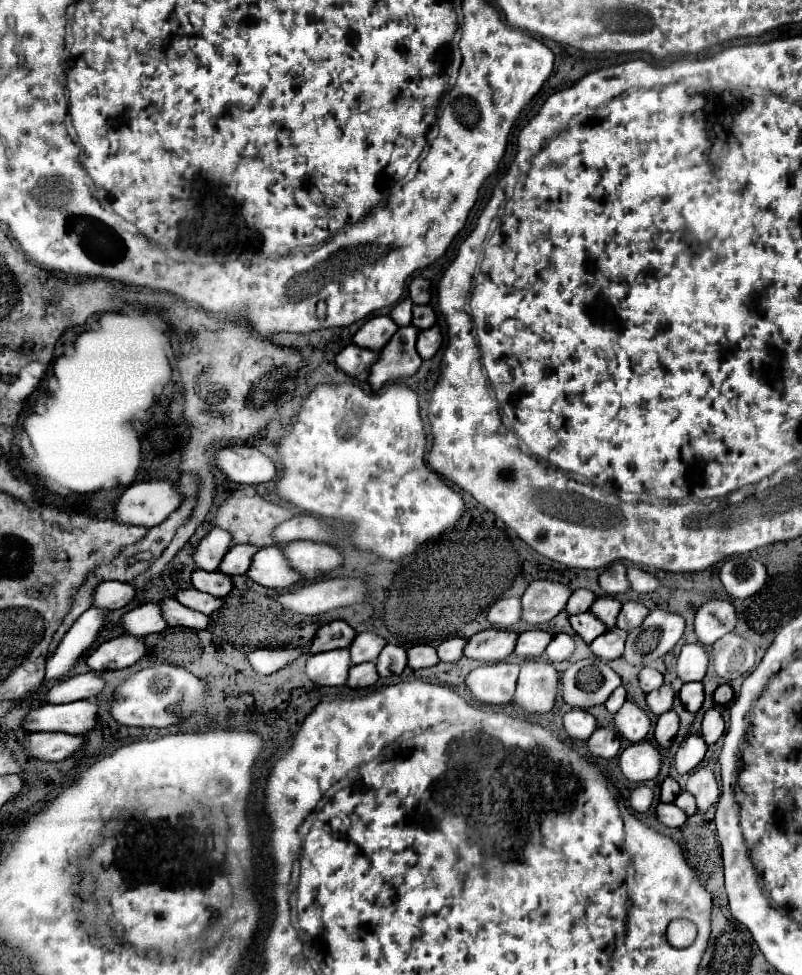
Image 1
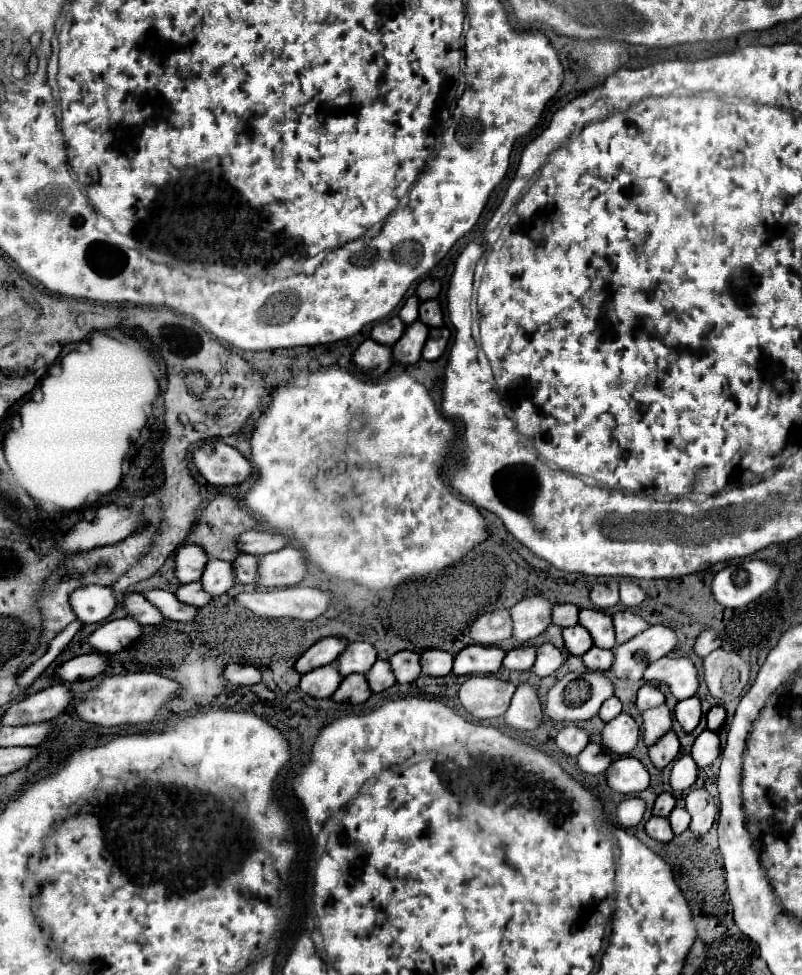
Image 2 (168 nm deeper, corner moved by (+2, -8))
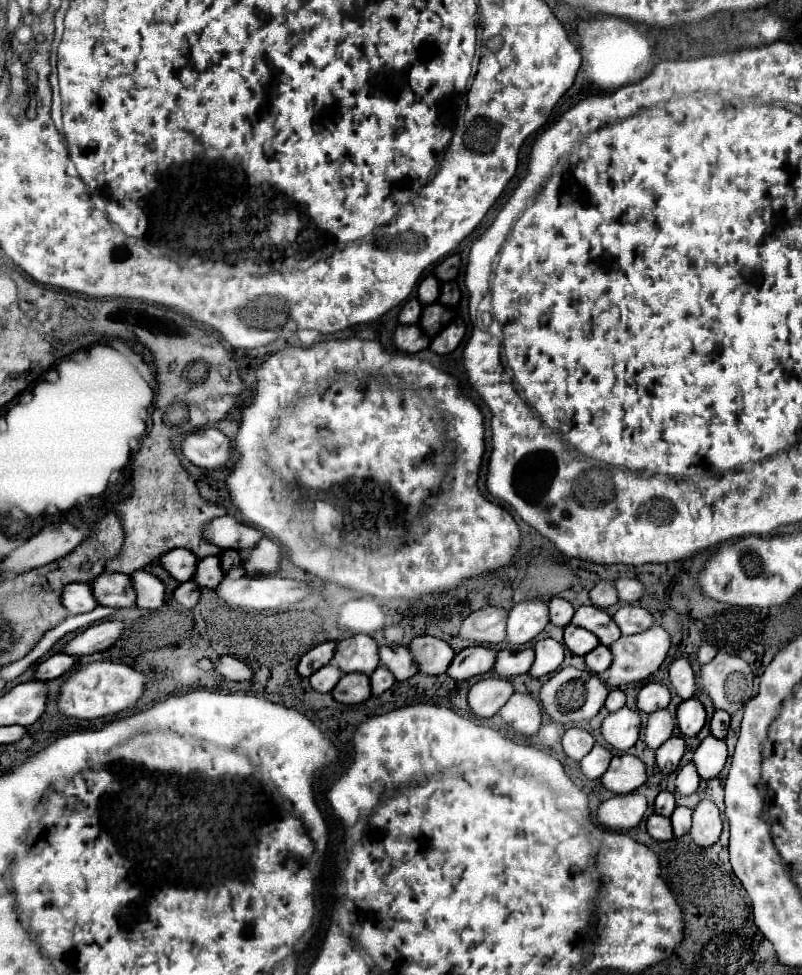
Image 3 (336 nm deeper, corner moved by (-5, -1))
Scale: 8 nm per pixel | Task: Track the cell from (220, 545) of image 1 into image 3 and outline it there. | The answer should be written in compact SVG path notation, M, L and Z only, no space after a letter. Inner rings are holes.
M175 548L171 552L165 552L159 558L159 562L177 582L187 582L187 580L191 580L199 558L193 552L187 552L185 548Z

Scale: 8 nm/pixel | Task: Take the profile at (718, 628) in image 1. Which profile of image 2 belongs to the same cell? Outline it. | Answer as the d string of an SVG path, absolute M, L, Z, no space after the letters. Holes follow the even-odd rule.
M704 629L698 639L696 639L696 645L694 645L694 651L698 657L706 657L708 653L712 653L714 649L718 649L722 645L722 637L714 631L714 629Z

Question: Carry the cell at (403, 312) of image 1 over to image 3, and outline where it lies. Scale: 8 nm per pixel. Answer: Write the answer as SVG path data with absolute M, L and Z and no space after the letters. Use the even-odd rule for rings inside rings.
M429 274L429 276L423 278L423 282L419 284L419 290L417 290L419 300L421 300L423 304L433 304L433 302L439 298L439 288L441 288L441 282L439 282L433 274Z

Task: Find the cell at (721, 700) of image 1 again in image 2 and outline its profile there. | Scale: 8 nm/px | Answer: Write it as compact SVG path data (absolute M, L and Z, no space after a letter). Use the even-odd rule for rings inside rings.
M716 705L716 707L712 707L712 709L708 711L706 717L708 717L708 729L718 731L718 729L724 725L724 721L726 721L726 711L724 711L722 705Z

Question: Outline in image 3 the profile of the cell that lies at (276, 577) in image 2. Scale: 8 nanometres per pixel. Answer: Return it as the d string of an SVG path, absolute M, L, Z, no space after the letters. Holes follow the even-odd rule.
M263 536L255 548L251 550L241 550L241 560L243 560L243 570L249 576L261 576L261 574L271 574L279 568L281 560L281 548L277 542L271 538Z

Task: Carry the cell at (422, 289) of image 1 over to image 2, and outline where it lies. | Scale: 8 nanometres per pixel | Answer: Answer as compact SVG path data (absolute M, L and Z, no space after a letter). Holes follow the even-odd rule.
M424 279L422 283L418 283L416 287L416 295L420 301L428 301L428 299L436 299L440 293L440 281L438 279Z

